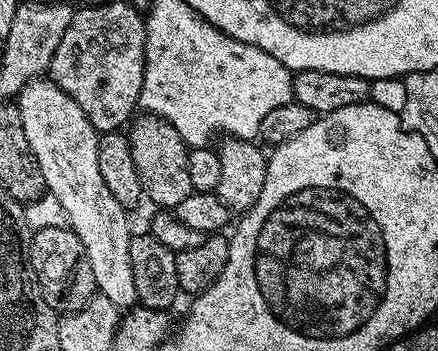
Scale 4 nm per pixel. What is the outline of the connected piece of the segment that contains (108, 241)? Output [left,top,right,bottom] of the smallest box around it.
[16,78,138,310]

